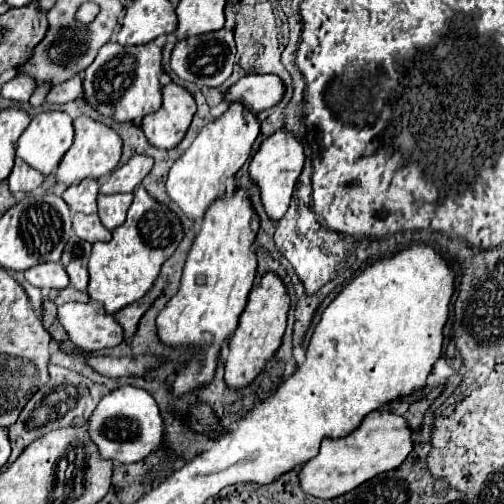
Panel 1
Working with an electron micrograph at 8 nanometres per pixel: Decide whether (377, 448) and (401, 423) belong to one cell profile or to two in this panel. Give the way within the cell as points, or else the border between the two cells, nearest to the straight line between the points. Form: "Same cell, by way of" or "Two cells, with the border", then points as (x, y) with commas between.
Same cell, by way of (382, 430)

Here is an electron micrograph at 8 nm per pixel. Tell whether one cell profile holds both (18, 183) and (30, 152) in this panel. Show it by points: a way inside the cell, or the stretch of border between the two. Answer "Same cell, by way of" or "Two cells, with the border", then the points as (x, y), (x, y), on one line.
Two cells, with the border (16, 157), (22, 158), (29, 166), (31, 166), (31, 168), (38, 170), (41, 174), (44, 174), (46, 177)

